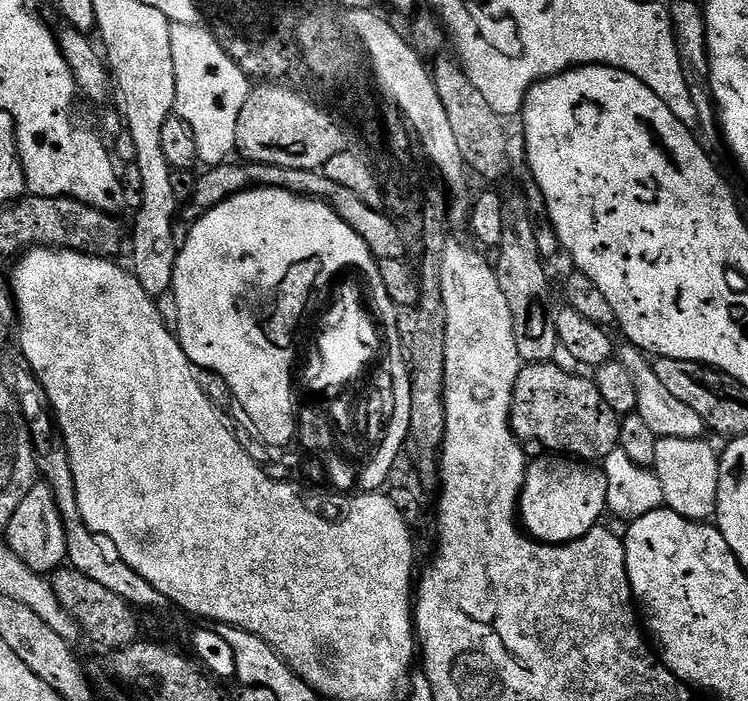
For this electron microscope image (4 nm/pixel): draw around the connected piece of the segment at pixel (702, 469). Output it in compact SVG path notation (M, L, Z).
M663 436L657 439L654 448L654 458L652 459L652 469L659 480L659 486L662 488L663 505L672 512L680 514L687 520L699 520L708 522L715 517L716 499L718 498L718 452L707 444L707 439L684 439Z

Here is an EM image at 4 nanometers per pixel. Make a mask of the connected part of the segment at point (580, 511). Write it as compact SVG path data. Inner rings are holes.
M544 454L541 460L536 460L528 468L528 473L523 473L522 487L518 492L518 520L522 525L523 531L534 540L539 540L542 544L568 544L571 540L578 539L579 536L585 536L591 528L597 527L601 523L600 515L605 515L608 506L608 484L604 481L603 475L596 472L587 463L581 462L575 458L565 458L560 454Z

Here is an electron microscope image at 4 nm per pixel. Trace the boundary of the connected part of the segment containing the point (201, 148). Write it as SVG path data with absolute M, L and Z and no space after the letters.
M203 23L172 24L170 46L174 50L174 78L176 79L175 115L185 129L192 131L196 152L204 166L223 164L231 152L237 151L236 130L238 114L242 112L250 91L250 79L227 56L214 34Z

